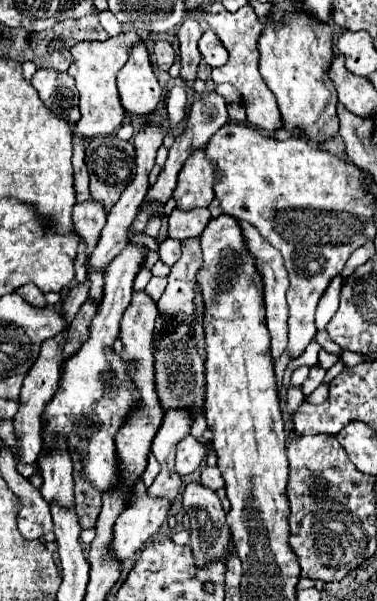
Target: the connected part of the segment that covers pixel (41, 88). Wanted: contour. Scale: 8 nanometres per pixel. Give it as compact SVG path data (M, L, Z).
M37 69L31 79L41 101L49 111L75 125L79 121L79 95L73 77L53 69Z

